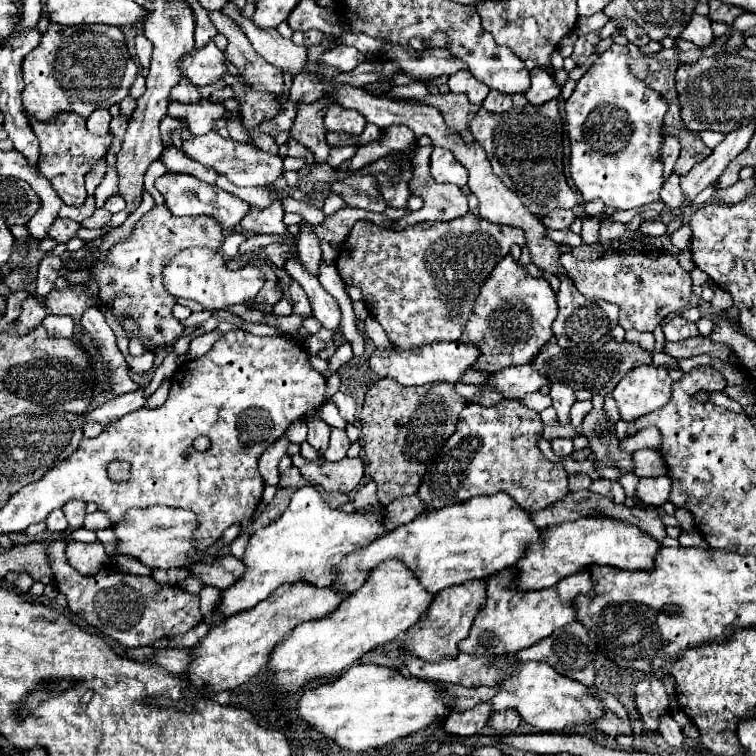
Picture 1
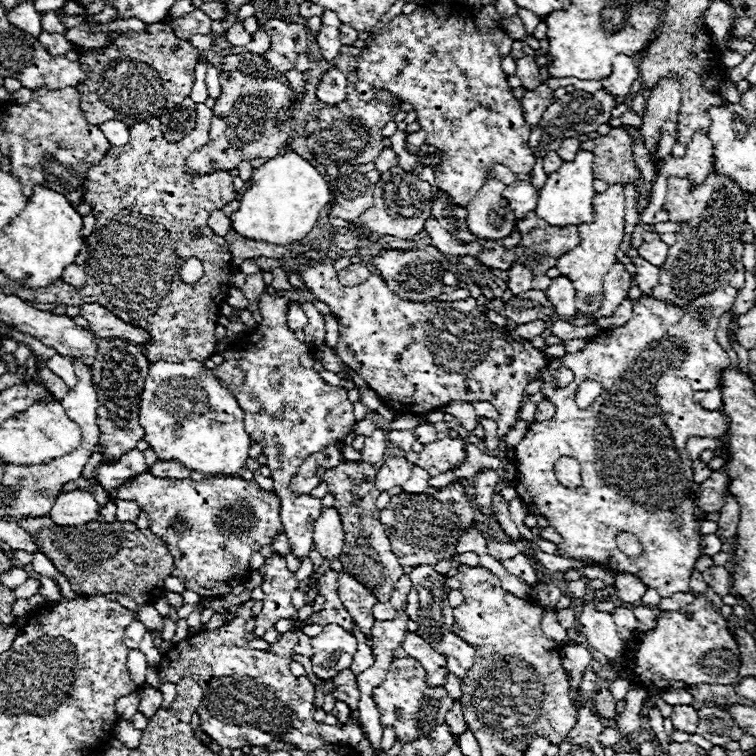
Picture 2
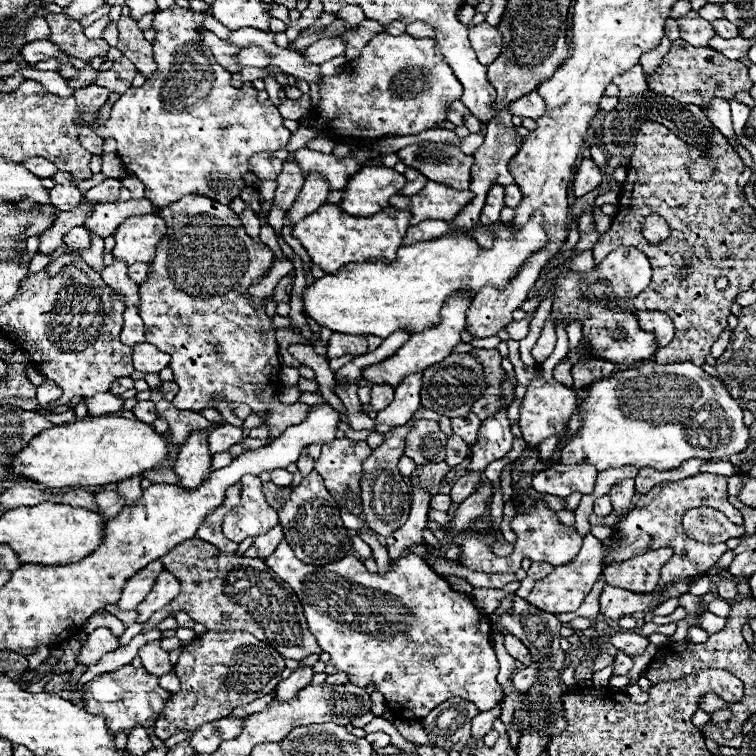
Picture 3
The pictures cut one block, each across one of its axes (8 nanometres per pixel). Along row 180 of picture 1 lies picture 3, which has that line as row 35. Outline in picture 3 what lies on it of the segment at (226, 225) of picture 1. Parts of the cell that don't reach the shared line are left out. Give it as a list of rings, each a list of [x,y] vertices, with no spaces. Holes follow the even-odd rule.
[[[178,4],[156,12],[152,28],[156,30],[154,58],[158,60],[158,70],[144,86],[128,88],[114,102],[110,118],[96,128],[98,136],[116,138],[118,156],[126,170],[142,180],[146,186],[146,198],[154,204],[154,208],[166,208],[186,194],[208,196],[230,206],[230,202],[240,196],[242,188],[246,188],[244,174],[250,172],[250,156],[258,152],[276,152],[290,140],[290,130],[284,128],[284,118],[270,100],[258,104],[256,92],[236,90],[230,86],[230,72],[222,68],[214,54],[202,44],[202,22],[204,12],[194,12]]]

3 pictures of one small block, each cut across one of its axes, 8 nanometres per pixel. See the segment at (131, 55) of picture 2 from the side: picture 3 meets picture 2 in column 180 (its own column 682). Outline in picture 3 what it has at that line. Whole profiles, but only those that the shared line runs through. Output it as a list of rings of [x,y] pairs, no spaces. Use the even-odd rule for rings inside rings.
[[[678,38],[672,42],[672,48],[664,56],[660,68],[656,68],[650,76],[648,86],[652,92],[660,92],[662,96],[672,96],[688,104],[702,106],[716,96],[730,100],[736,92],[750,90],[752,80],[748,78],[748,68],[742,62],[728,60],[714,48],[692,48],[692,44]]]

